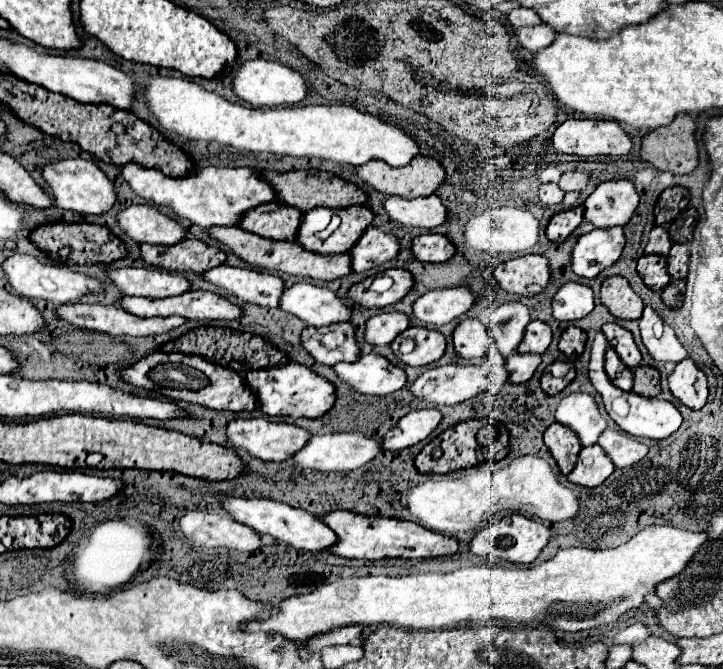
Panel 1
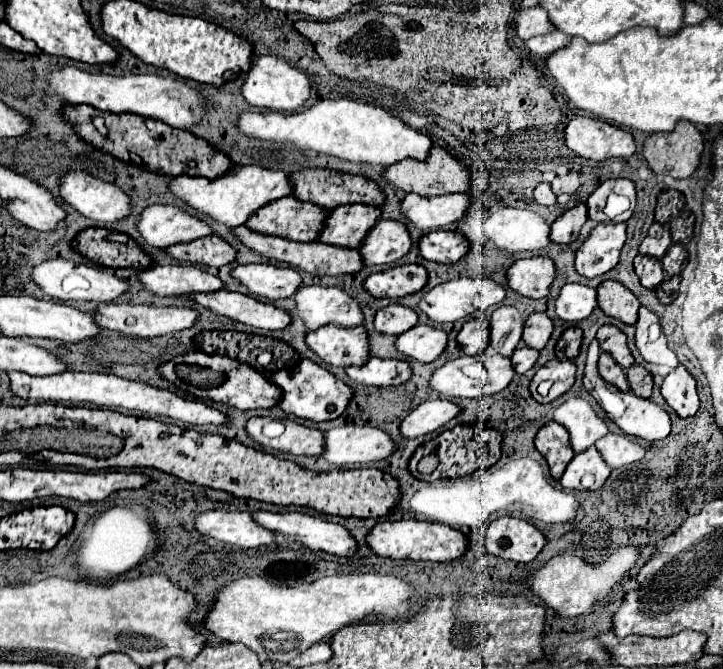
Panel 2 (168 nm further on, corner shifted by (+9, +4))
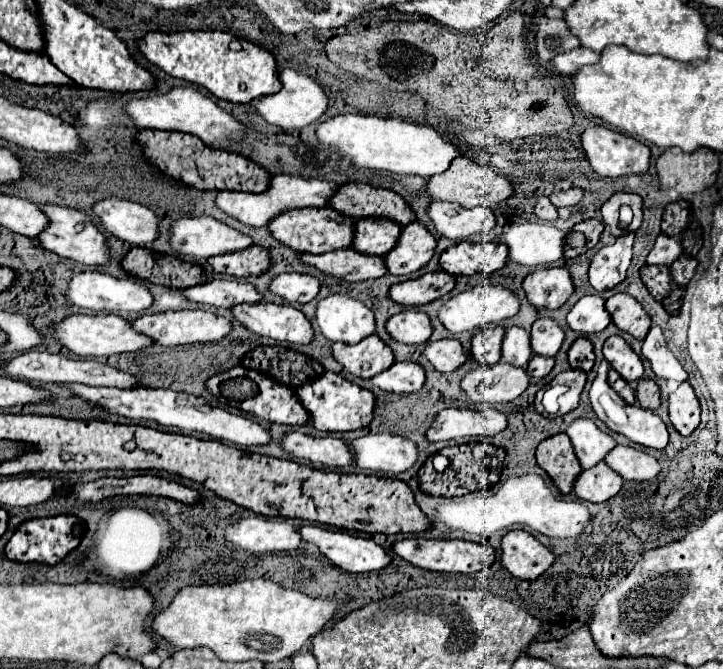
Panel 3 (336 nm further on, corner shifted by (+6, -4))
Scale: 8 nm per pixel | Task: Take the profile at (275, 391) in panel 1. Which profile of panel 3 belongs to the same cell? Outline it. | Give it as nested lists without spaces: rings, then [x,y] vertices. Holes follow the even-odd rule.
[[[324,373],[320,379],[298,387],[296,395],[300,397],[302,405],[308,409],[312,417],[312,425],[318,431],[326,431],[326,433],[356,431],[370,425],[370,421],[374,419],[374,401],[376,401],[374,393],[346,381],[336,373]]]

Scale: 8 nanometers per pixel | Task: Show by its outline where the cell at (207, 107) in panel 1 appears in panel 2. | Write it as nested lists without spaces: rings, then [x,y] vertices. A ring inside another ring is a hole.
[[[323,99],[301,113],[275,113],[275,111],[243,111],[237,115],[237,129],[249,139],[293,143],[299,149],[313,149],[317,153],[333,155],[355,163],[391,165],[405,157],[425,159],[431,149],[431,139],[417,133],[401,119],[385,113],[379,107],[365,105],[353,99]]]

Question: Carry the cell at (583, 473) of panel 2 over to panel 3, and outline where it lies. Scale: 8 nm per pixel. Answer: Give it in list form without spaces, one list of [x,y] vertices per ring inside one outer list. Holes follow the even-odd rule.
[[[600,461],[592,469],[584,469],[578,475],[578,481],[574,483],[574,495],[578,495],[584,501],[594,501],[594,503],[604,503],[610,497],[618,495],[622,489],[624,479],[610,469],[604,461]]]

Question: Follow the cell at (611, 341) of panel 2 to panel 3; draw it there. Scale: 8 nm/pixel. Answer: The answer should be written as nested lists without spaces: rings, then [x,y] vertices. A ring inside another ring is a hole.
[[[610,337],[604,343],[604,357],[628,383],[638,381],[644,375],[640,357],[632,351],[632,347],[622,337]]]

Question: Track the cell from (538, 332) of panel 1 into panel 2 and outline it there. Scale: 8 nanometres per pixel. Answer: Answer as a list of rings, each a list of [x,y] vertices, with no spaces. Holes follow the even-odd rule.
[[[533,313],[527,317],[523,327],[523,343],[531,349],[543,349],[547,339],[551,337],[553,321],[547,317],[547,313]]]

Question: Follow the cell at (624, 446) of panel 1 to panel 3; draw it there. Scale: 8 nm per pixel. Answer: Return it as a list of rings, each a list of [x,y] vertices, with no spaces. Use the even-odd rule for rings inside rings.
[[[616,445],[604,461],[626,481],[652,481],[662,471],[662,465],[652,455],[624,445]]]

